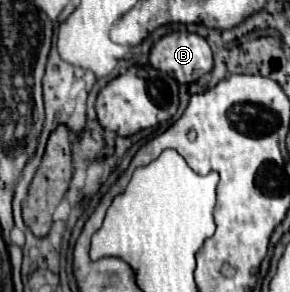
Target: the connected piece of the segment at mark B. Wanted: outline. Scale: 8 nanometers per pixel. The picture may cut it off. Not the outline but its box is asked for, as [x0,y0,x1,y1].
[149,32,213,84]

